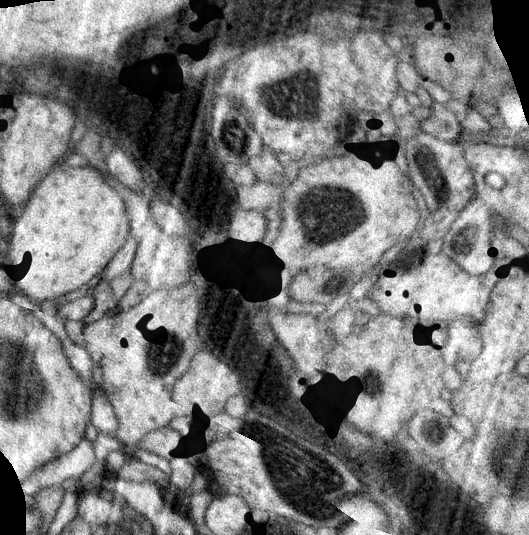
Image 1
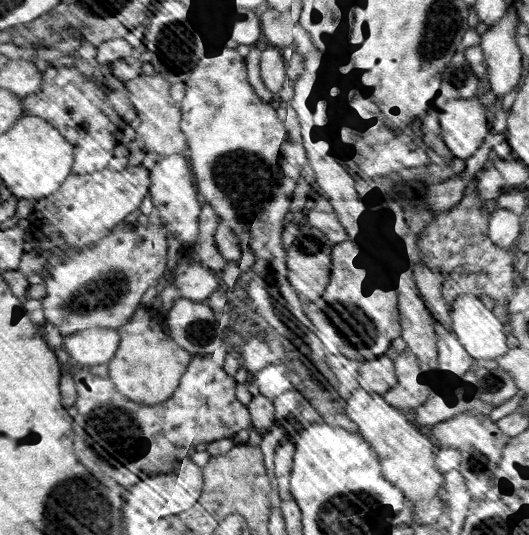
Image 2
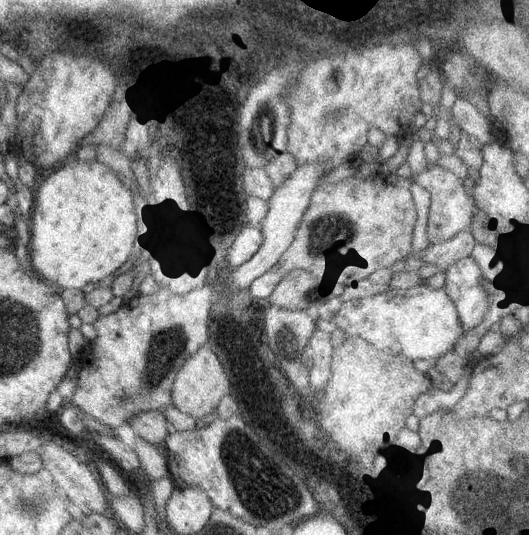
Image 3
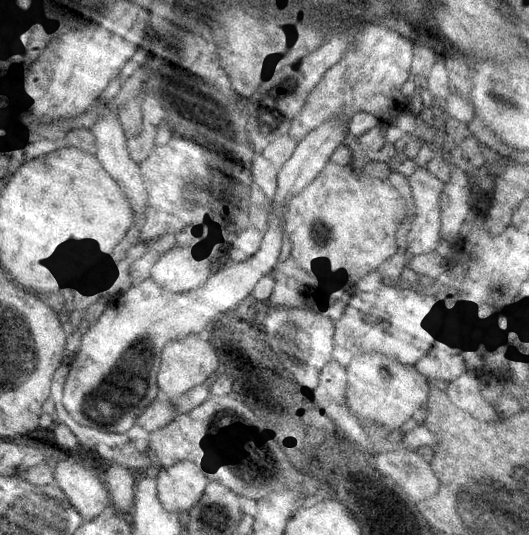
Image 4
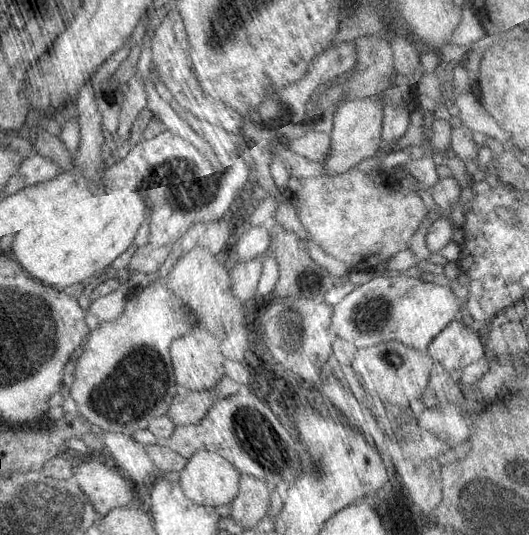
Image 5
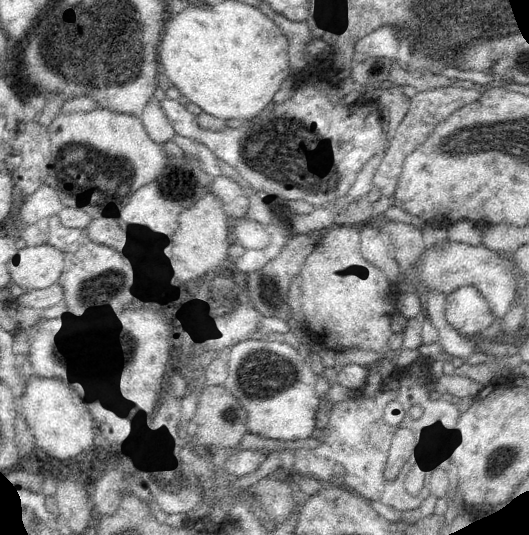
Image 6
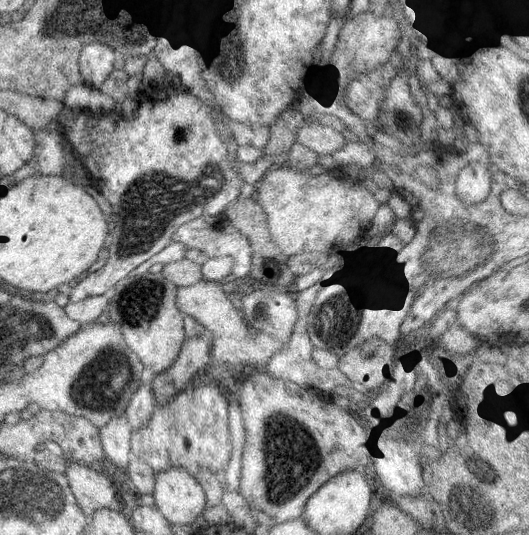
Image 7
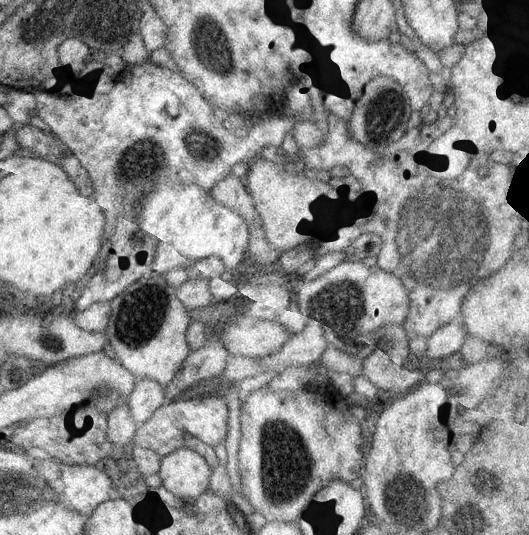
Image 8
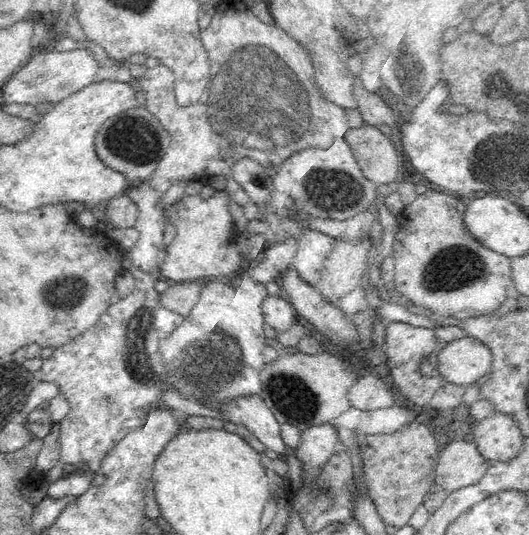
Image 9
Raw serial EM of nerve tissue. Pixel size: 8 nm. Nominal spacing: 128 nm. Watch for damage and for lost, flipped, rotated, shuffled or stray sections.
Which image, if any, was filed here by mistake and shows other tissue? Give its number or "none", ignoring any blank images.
2

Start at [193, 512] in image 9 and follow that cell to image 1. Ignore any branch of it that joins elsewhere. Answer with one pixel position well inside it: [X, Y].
[73, 225]

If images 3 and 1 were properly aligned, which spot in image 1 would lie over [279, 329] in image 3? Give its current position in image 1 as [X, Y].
[286, 323]

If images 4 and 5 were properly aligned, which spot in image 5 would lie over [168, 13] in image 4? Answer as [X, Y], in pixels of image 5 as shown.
[152, 20]

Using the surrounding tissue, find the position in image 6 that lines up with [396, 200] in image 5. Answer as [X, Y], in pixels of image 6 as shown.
[383, 337]

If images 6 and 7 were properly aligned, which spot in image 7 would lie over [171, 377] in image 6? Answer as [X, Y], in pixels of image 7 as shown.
[321, 398]

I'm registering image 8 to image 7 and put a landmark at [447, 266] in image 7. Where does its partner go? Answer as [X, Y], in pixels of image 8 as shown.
[446, 255]

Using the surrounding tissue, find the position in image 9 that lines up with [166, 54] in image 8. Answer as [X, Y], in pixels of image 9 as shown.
[57, 340]

